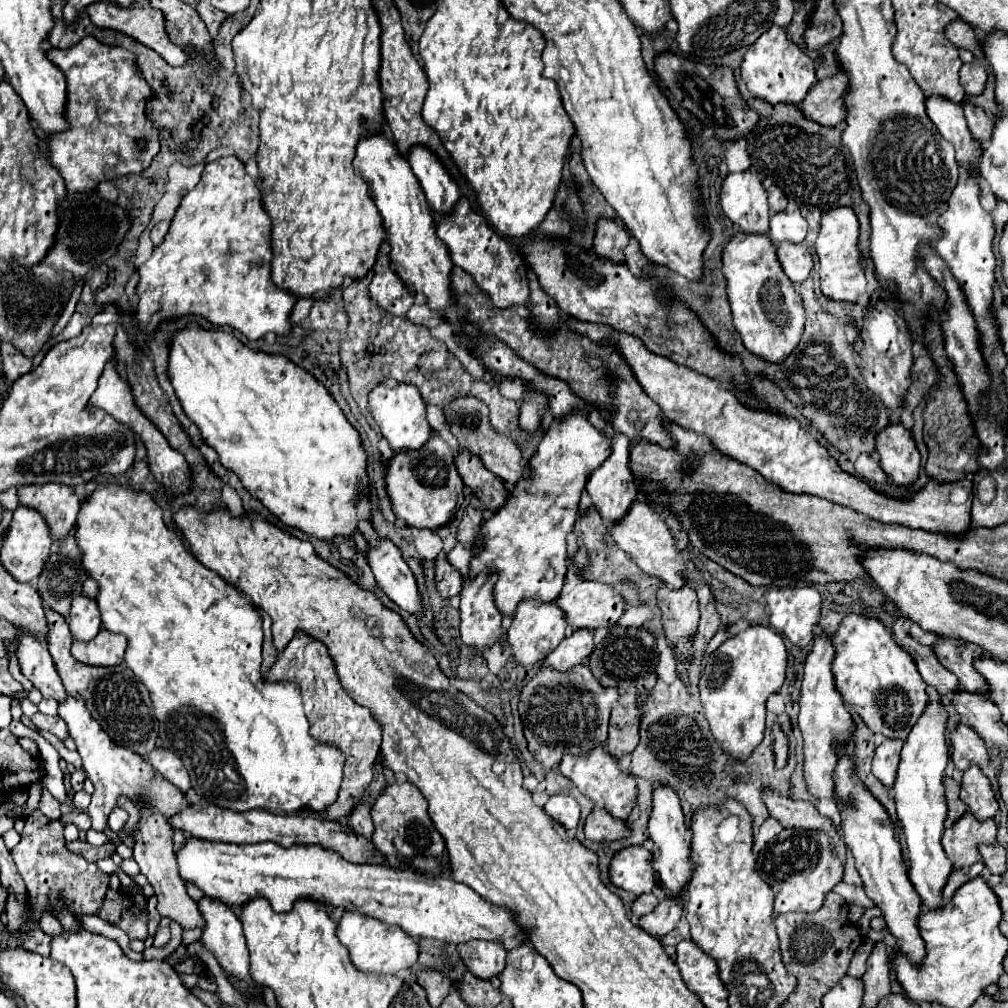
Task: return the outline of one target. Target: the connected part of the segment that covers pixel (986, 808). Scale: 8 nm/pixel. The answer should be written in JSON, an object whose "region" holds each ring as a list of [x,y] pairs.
{"region":[[[970,766],[968,770],[964,770],[960,786],[962,802],[978,820],[994,818],[994,814],[998,812],[998,802],[994,798],[990,780],[982,774],[978,766]]]}

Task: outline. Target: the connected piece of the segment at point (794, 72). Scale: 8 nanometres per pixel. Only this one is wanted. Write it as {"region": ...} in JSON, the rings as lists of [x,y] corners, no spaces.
{"region":[[[772,26],[748,48],[742,62],[742,78],[750,92],[754,92],[762,100],[768,100],[770,104],[800,104],[816,82],[816,70],[814,62],[786,36],[786,30],[780,26]]]}

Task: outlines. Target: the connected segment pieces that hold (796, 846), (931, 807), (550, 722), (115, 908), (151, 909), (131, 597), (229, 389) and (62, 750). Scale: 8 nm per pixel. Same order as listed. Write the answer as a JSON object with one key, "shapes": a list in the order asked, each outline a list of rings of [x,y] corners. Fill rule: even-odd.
{"shapes":[[[[786,828],[758,854],[756,870],[776,894],[776,914],[814,912],[822,906],[826,894],[842,882],[844,862],[834,854],[834,850],[830,850],[830,836],[826,832]]],[[[932,694],[926,706],[926,712],[914,724],[914,728],[910,730],[904,742],[896,784],[892,788],[898,818],[902,822],[908,852],[910,852],[908,874],[924,906],[932,910],[944,906],[942,888],[952,872],[952,862],[948,860],[940,844],[940,838],[944,832],[944,820],[946,820],[946,798],[944,798],[942,778],[948,764],[948,746],[946,746],[944,734],[946,734],[946,710],[940,704],[940,700]]],[[[586,664],[574,666],[570,674],[562,674],[560,670],[550,670],[550,666],[542,666],[534,678],[522,688],[518,712],[524,724],[524,736],[528,740],[528,746],[538,762],[542,762],[544,768],[554,768],[560,764],[562,756],[568,754],[584,754],[590,752],[596,744],[606,744],[608,740],[608,718],[610,718],[610,706],[616,702],[618,692],[616,690],[604,690],[600,682],[592,676]]],[[[108,890],[106,892],[106,898],[104,898],[104,904],[102,904],[102,908],[100,908],[100,912],[98,912],[98,916],[102,918],[102,920],[112,920],[112,922],[116,922],[120,916],[120,908],[122,906],[126,906],[128,902],[122,898],[122,894],[118,894],[118,892],[114,892],[114,890]]],[[[152,896],[152,898],[148,900],[148,930],[150,930],[152,936],[156,934],[158,924],[160,924],[160,916],[158,916],[158,922],[156,922],[156,898]]],[[[100,486],[80,508],[78,514],[78,528],[76,528],[76,540],[82,550],[82,566],[88,570],[88,574],[98,582],[100,594],[96,598],[102,614],[102,626],[110,632],[124,634],[128,640],[124,662],[126,666],[136,674],[136,678],[150,690],[154,716],[158,720],[158,736],[162,740],[162,746],[178,754],[190,774],[192,788],[198,796],[208,800],[214,806],[230,808],[238,812],[246,812],[252,808],[268,808],[268,810],[282,810],[288,814],[300,812],[300,810],[312,810],[312,812],[326,812],[326,806],[336,802],[336,794],[340,790],[342,780],[342,766],[344,766],[344,754],[326,742],[318,742],[308,732],[308,720],[304,716],[302,708],[302,696],[296,682],[268,682],[260,674],[260,660],[262,660],[262,618],[254,604],[250,604],[244,594],[226,582],[220,574],[208,570],[196,556],[190,552],[186,544],[172,532],[164,520],[160,506],[152,500],[146,492],[134,492],[128,486]]],[[[190,324],[186,330],[174,334],[170,380],[186,416],[200,428],[206,444],[218,452],[222,466],[232,470],[248,492],[280,522],[330,544],[338,536],[352,538],[358,532],[356,504],[364,494],[362,480],[368,478],[368,456],[360,434],[346,420],[322,382],[280,354],[254,352],[238,342],[232,332],[206,332],[198,324]]],[[[39,730],[39,733],[56,748],[60,757],[63,758],[67,763],[71,763],[75,768],[82,768],[82,759],[77,751],[68,751],[62,741],[49,732]]]]}

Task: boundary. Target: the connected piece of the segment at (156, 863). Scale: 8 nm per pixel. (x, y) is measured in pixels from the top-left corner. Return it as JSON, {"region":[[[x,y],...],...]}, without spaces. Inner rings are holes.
{"region":[[[138,810],[140,820],[138,820],[138,828],[132,832],[134,836],[134,860],[140,866],[140,874],[144,874],[148,878],[148,882],[152,884],[156,898],[158,898],[158,912],[164,918],[170,918],[172,922],[178,922],[182,926],[182,930],[192,930],[192,928],[200,928],[204,930],[204,918],[196,906],[196,902],[186,894],[186,884],[182,882],[182,878],[178,876],[176,870],[176,862],[174,862],[174,848],[172,848],[172,828],[168,826],[166,818],[162,818],[162,814],[154,814],[154,810]]]}

